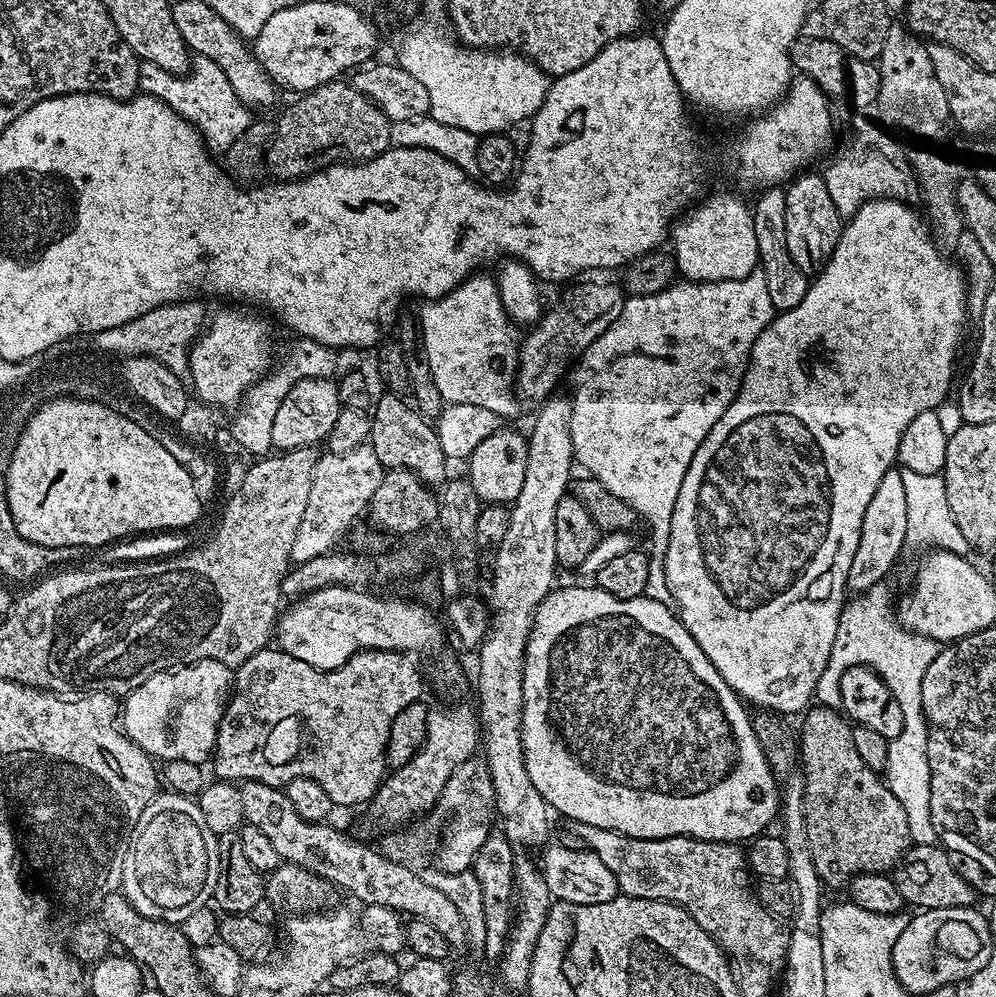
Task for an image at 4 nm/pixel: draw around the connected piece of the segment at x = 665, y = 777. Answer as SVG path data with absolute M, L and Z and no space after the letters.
M595 586L559 588L549 592L548 597L536 607L536 614L532 617L532 631L524 650L522 738L526 770L530 770L530 782L538 786L538 794L542 794L549 809L556 811L557 808L576 824L598 826L639 840L693 836L699 840L748 842L761 835L767 829L764 827L778 816L777 778L762 754L762 746L758 746L758 738L754 738L749 713L744 713L745 705L722 678L722 674L718 674L710 658L702 654L698 642L694 642L679 615L669 605L654 601L646 595L623 600Z

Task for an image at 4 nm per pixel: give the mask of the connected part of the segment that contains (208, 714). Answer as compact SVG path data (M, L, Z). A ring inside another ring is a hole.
M200 660L196 664L154 672L150 678L146 678L146 682L127 693L122 704L122 727L141 750L157 761L185 760L203 765L204 759L213 755L220 720L224 717L224 709L228 706L233 687L233 669L217 660Z

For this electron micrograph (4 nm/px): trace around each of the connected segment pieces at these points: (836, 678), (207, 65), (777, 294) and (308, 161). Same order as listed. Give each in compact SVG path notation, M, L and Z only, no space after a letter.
M876 583L867 591L853 595L845 605L826 670L822 670L822 678L818 678L815 699L824 706L835 705L840 695L840 679L847 668L869 668L883 678L890 690L894 690L894 698L902 702L905 728L898 738L889 743L886 783L894 798L902 802L902 810L906 810L909 837L916 844L936 844L938 829L932 822L931 814L932 767L928 764L930 725L924 715L922 680L926 668L934 662L938 644L927 636L909 630L901 621L900 625L892 617L885 586L885 583Z
M195 55L189 70L189 76L180 78L180 75L172 73L169 69L143 60L139 66L139 89L147 95L158 97L175 110L177 115L195 124L213 151L231 149L252 121L249 107L241 101L225 71L216 62L211 62L205 56Z
M777 186L767 189L751 205L754 218L754 234L758 234L758 246L760 247L759 271L766 278L766 290L770 290L770 302L777 313L786 310L794 310L802 298L806 298L806 290L810 283L809 273L798 270L794 266L794 258L790 258L790 250L786 250L786 198L784 188Z
M337 78L328 84L318 86L313 92L305 92L289 106L288 112L275 121L275 136L266 148L268 168L276 178L300 178L329 164L344 162L351 158L360 162L365 158L385 152L392 144L392 125L383 110L368 100L351 82Z

